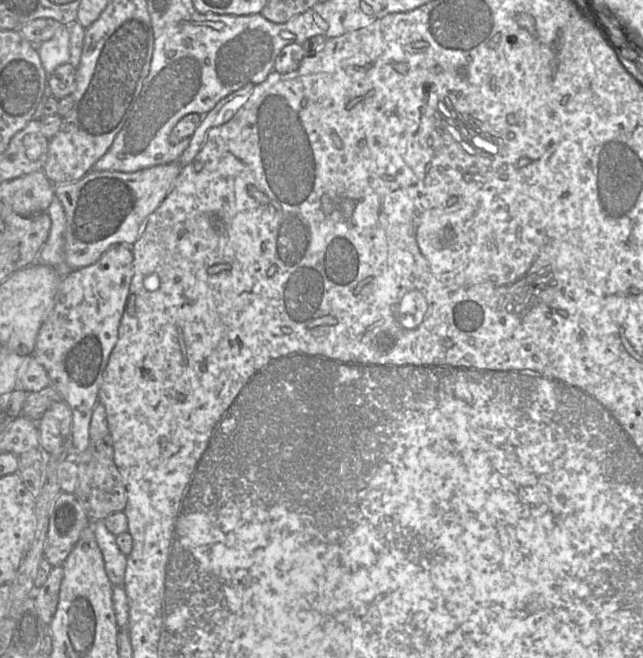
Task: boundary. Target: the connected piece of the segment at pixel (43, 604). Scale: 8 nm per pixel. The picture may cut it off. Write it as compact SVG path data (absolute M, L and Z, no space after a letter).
M62 565L52 567L46 581L33 589L32 595L36 609L46 624L49 624L56 612L61 582L64 576Z

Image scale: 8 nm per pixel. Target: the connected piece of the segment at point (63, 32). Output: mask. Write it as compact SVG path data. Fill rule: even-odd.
M61 26L61 29L49 40L33 44L47 75L51 74L58 66L69 63L70 34L68 26Z

